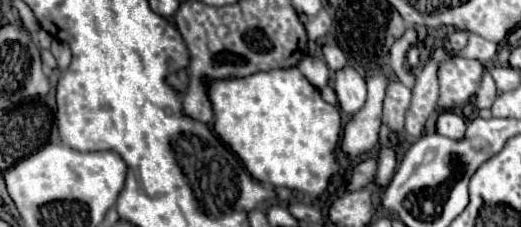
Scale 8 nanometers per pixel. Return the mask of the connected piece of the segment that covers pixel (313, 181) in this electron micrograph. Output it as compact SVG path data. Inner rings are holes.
M299 68L217 80L209 86L209 98L215 110L214 133L247 166L253 178L261 184L299 190L309 200L327 192L331 178L341 170L337 148L343 124L339 110L321 98L321 92Z

